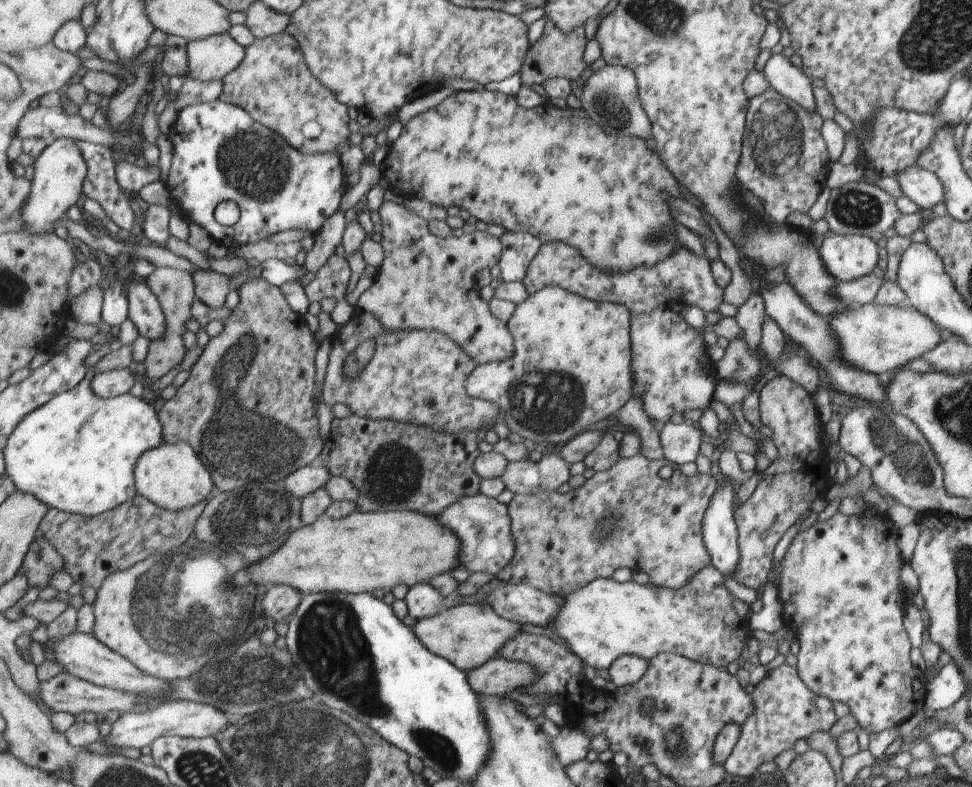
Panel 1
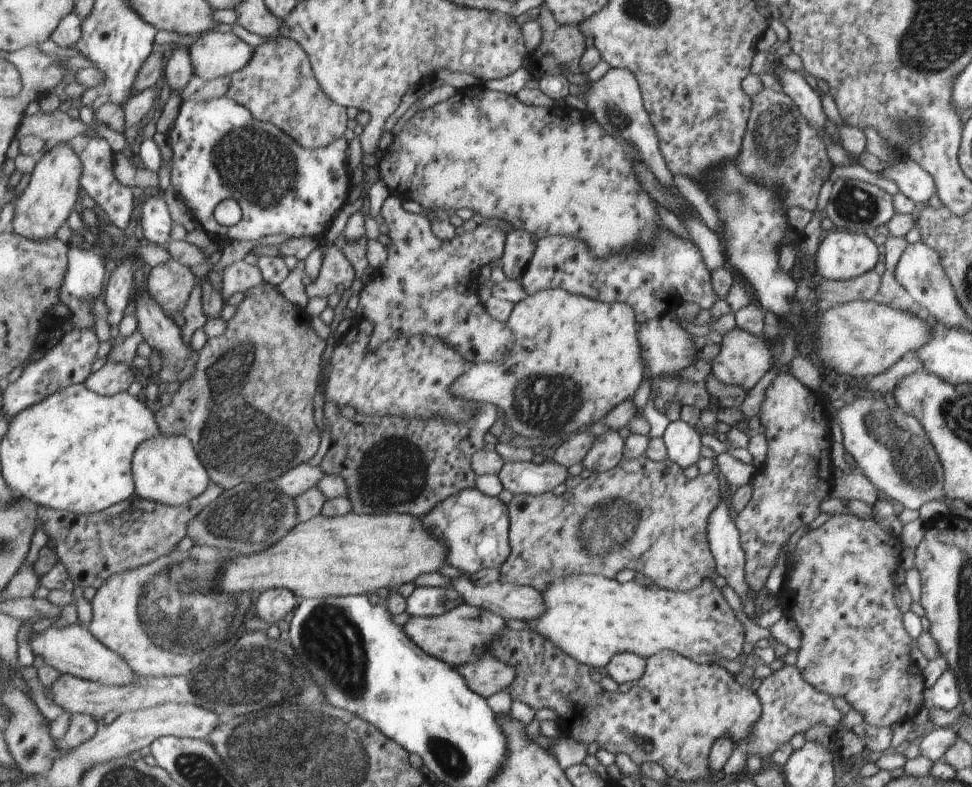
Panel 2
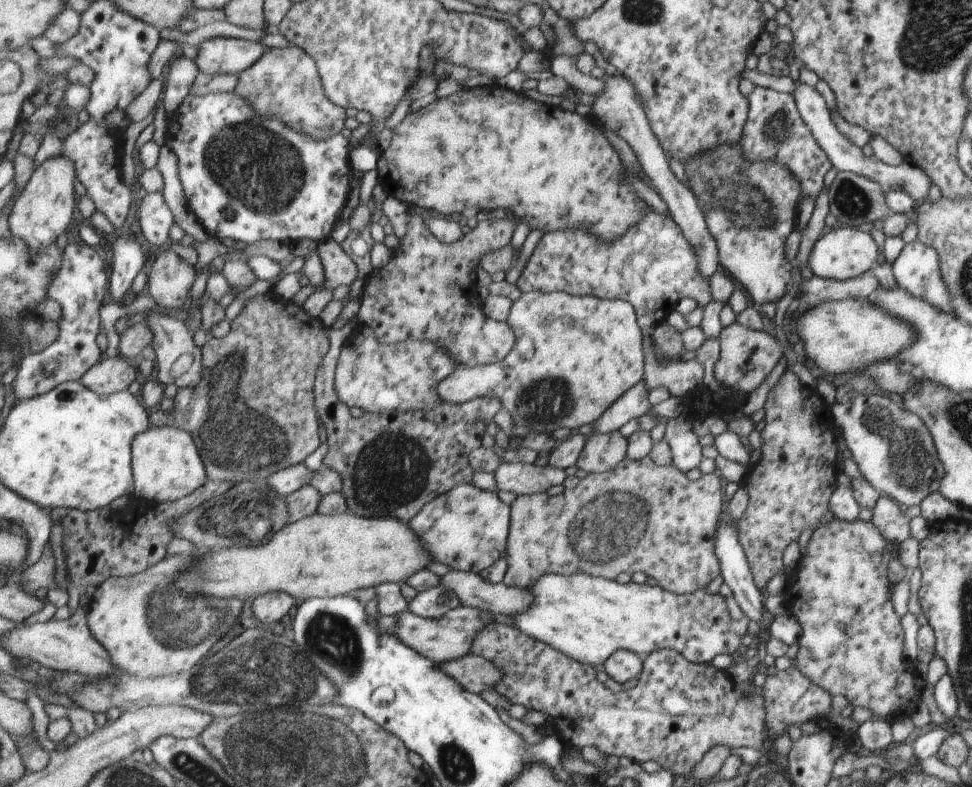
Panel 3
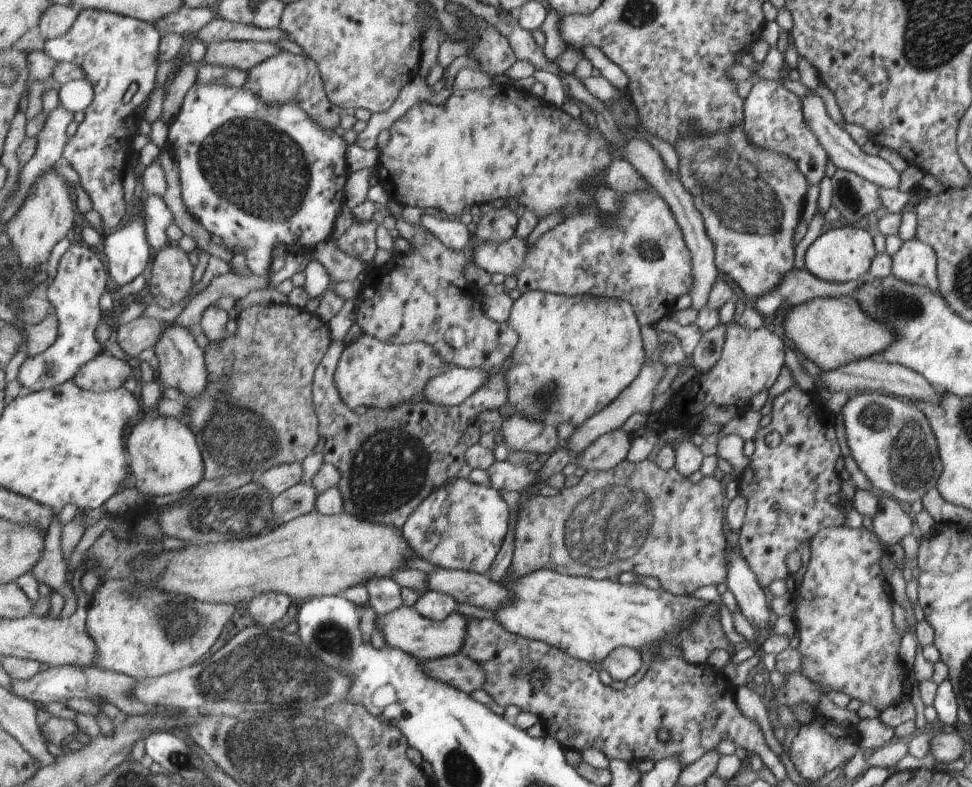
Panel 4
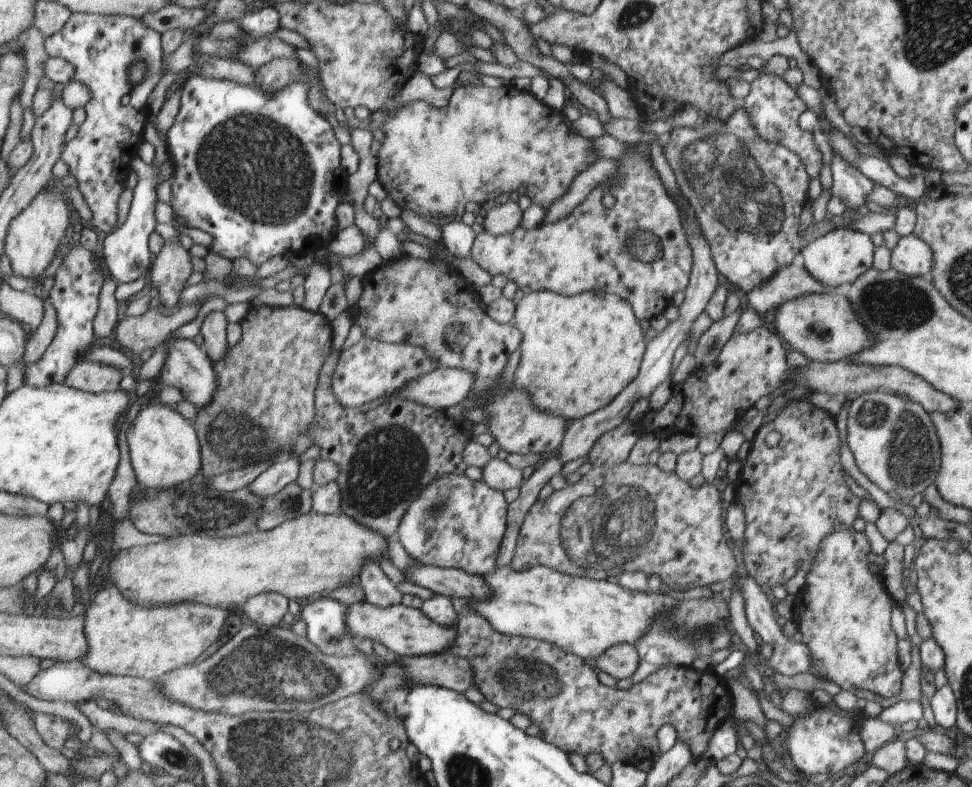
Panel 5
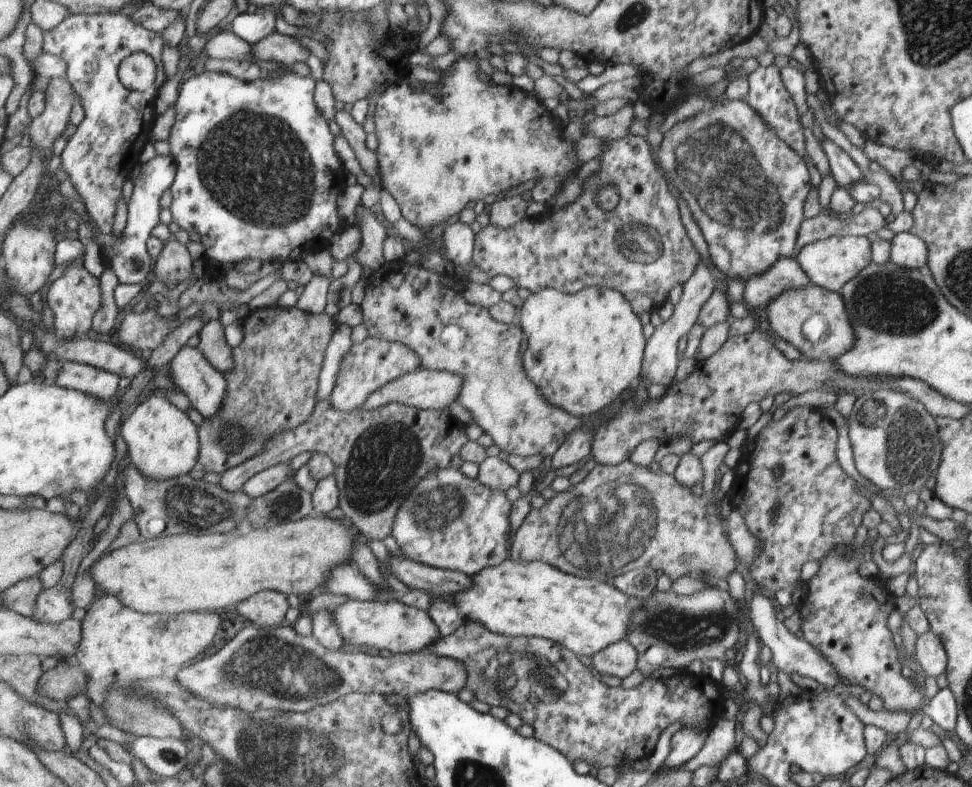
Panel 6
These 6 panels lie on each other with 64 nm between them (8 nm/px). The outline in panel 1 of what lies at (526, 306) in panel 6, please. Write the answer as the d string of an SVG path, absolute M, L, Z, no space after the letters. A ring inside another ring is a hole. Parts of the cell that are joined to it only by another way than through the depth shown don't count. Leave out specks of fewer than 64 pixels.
M549 285L533 294L528 294L523 302L516 304L512 315L505 323L513 341L511 354L502 361L477 365L472 374L466 379L466 393L470 397L491 401L493 404L499 406L504 412L504 421L510 432L515 432L515 434L518 434L525 440L531 440L531 442L564 443L587 428L597 427L603 424L603 418L607 418L607 416L611 417L613 412L620 410L625 402L632 397L631 387L633 379L630 375L629 338L630 312L625 308L625 305L598 303L597 301L579 296L577 293L569 292L560 286Z

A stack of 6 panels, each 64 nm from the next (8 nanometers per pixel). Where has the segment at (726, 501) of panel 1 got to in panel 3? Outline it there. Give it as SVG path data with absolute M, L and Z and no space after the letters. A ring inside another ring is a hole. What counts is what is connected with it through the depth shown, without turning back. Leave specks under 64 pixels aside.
M719 520L715 541L715 554L717 561L720 562L720 576L723 583L733 594L732 598L743 612L743 616L749 621L759 621L764 600L757 586L753 584L753 576L733 526Z

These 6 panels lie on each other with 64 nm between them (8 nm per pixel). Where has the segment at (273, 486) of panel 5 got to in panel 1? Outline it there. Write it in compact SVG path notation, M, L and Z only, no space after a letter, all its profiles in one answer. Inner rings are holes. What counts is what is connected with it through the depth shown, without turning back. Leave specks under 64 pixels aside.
M306 466L289 475L282 483L300 499L322 489L332 479L328 466Z

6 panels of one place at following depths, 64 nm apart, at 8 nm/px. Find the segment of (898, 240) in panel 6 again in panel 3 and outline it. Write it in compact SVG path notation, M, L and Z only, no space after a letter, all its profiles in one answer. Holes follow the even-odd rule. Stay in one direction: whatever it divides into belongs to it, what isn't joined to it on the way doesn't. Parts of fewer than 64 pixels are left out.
M916 240L909 242L904 244L899 256L891 262L891 266L896 284L901 288L905 288L911 296L933 304L933 308L939 308L945 314L955 315L953 308L951 308L949 291L945 288L944 280L941 280L939 254L936 253L935 249Z

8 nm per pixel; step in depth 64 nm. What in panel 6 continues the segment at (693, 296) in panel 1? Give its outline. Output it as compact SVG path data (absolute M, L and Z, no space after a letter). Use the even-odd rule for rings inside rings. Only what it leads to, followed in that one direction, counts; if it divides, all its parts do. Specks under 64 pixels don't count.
M627 135L623 139L615 141L605 141L602 153L596 157L599 158L599 169L586 180L583 186L583 191L579 198L573 204L568 205L564 210L550 212L549 209L546 213L535 219L521 219L517 224L506 229L494 227L487 224L481 228L479 232L474 234L474 245L472 250L471 264L475 265L480 271L485 272L487 276L494 277L496 274L505 274L512 281L516 288L525 288L529 292L534 293L544 288L552 288L562 293L574 293L584 289L585 287L598 286L608 288L620 292L625 298L629 299L629 304L632 305L633 310L639 314L643 312L651 313L657 310L666 302L668 292L675 286L681 285L692 276L693 269L696 267L697 261L701 260L701 252L697 252L697 244L693 244L693 236L689 236L689 228L685 228L685 220L681 220L681 204L677 204L677 196L673 196L673 192L669 192L669 184L665 183L666 174L657 167L651 155L650 146L645 141L645 137L639 135ZM611 185L615 188L618 196L616 206L610 210L605 211L601 208L601 187Z

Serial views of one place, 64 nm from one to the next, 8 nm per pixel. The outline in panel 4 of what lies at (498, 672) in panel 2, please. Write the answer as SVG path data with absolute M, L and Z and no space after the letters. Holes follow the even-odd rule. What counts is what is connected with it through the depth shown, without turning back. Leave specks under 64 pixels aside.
M457 653L443 659L419 661L426 675L445 681L461 692L470 693L481 689L487 678L485 668L468 656Z

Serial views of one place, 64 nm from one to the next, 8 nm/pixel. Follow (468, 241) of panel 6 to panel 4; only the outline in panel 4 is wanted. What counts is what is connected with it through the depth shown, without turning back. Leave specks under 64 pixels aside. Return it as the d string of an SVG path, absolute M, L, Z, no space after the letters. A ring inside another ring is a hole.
M422 213L420 225L425 227L443 246L451 250L459 250L466 245L471 236L465 225L459 220L447 217L437 217L429 213Z

